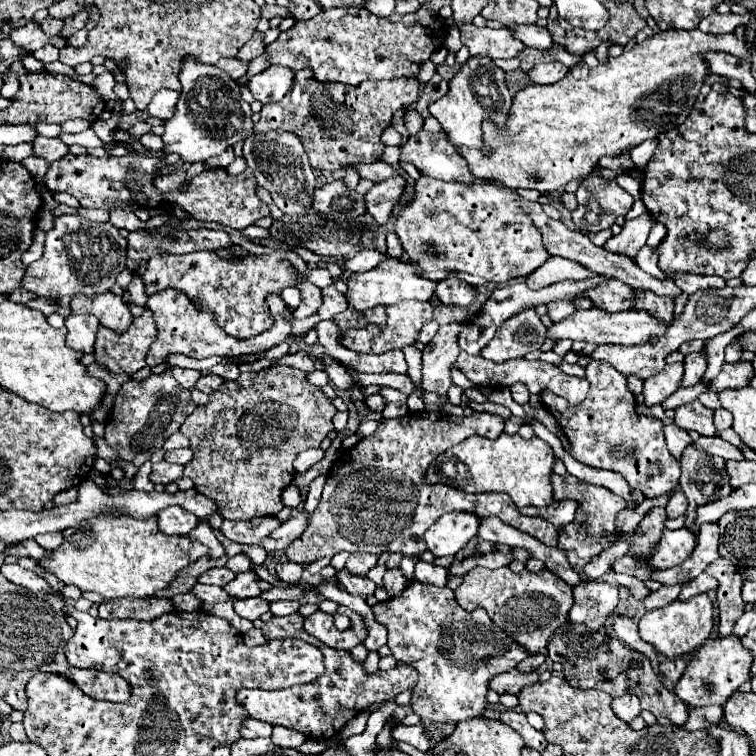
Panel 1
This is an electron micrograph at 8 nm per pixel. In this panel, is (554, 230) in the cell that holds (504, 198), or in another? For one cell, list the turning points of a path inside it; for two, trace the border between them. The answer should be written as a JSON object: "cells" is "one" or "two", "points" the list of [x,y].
{"cells":"two","points":[[519,198],[519,204],[525,208],[526,213],[530,216],[532,223],[538,228],[538,231],[541,231],[544,247],[551,256]]}

